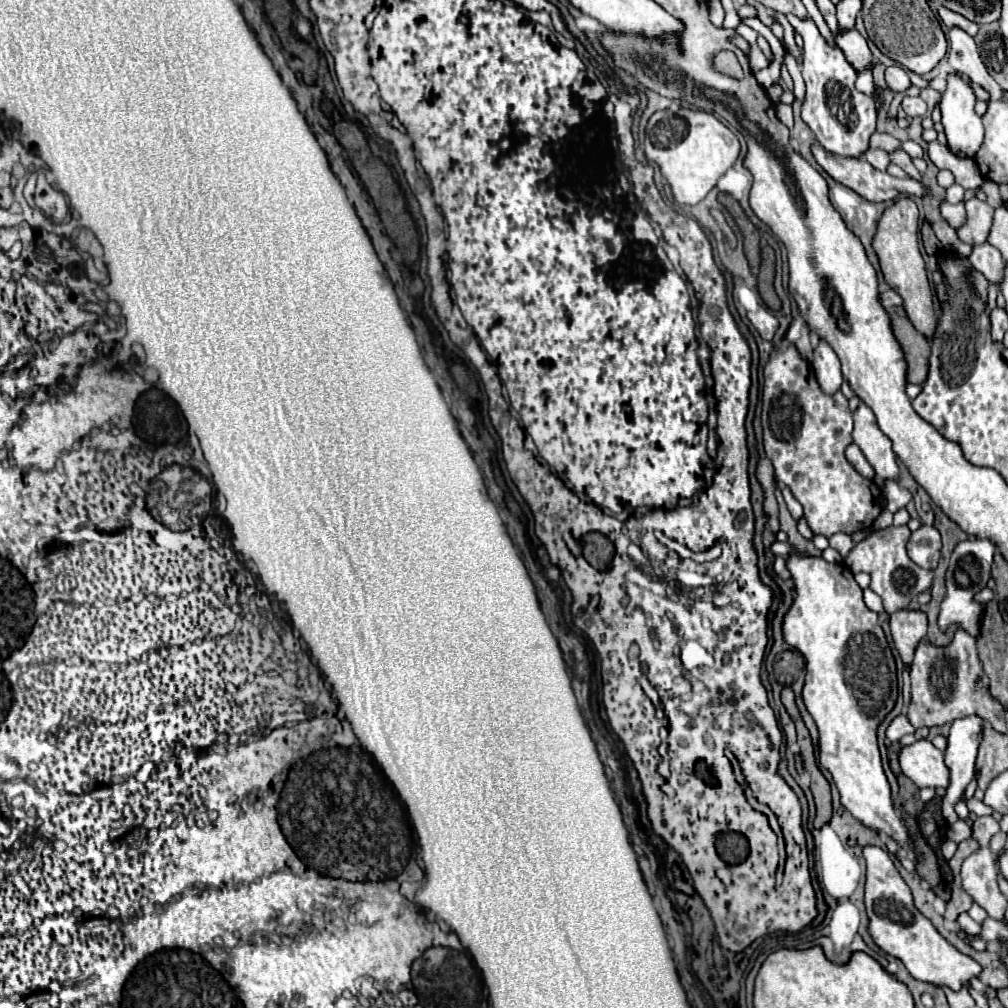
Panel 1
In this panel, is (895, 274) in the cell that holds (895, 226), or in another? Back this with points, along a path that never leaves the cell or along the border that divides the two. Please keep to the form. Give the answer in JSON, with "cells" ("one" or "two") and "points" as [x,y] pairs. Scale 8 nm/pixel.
{"cells":"one","points":[[894,250]]}

